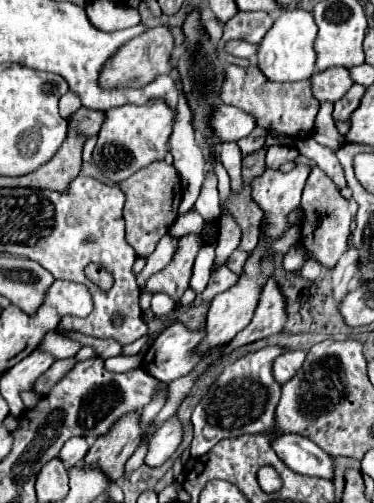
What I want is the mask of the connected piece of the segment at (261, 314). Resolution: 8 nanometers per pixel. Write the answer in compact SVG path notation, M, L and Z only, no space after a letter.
M269 279L267 285L263 287L257 311L253 321L239 331L225 347L223 353L231 353L237 347L249 345L257 339L281 333L287 323L287 311L285 311L285 295L281 295L281 289L277 287L275 279Z

